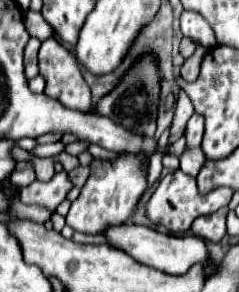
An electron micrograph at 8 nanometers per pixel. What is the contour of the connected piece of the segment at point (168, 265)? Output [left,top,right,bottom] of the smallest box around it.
[102,223,214,275]

